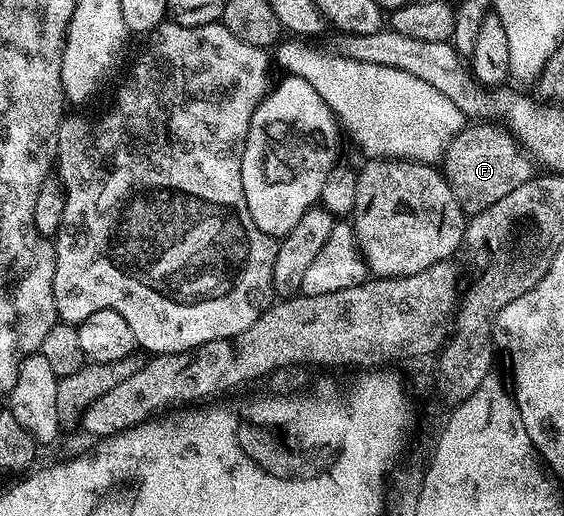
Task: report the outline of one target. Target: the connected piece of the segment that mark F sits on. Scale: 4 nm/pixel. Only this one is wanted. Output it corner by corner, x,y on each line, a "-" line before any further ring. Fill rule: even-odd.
492,123
469,124
448,147
448,169
445,169
444,176
468,215
481,212
495,201
500,201
506,197
506,185
508,192
512,193
519,185
532,179
536,171
529,156
522,157
516,152
518,145
512,133
505,128
502,130
494,126
496,125

